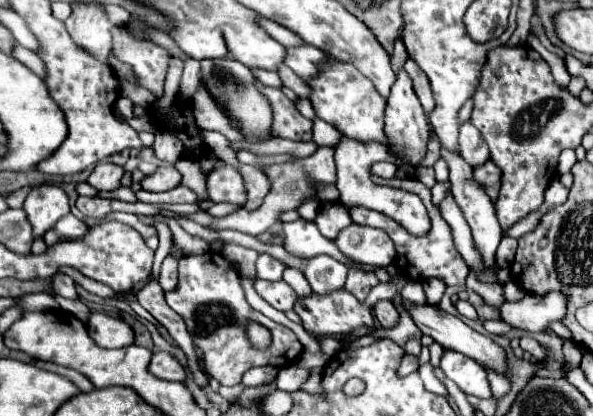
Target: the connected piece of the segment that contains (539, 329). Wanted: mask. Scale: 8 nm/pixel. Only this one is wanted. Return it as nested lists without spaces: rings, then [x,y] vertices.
[[[528,293],[522,301],[502,303],[500,321],[522,329],[549,349],[549,356],[557,357],[557,361],[565,363],[562,353],[562,341],[559,337],[548,336],[544,330],[548,323],[560,321],[566,315],[566,297],[562,293],[548,293],[546,297],[538,297]]]

